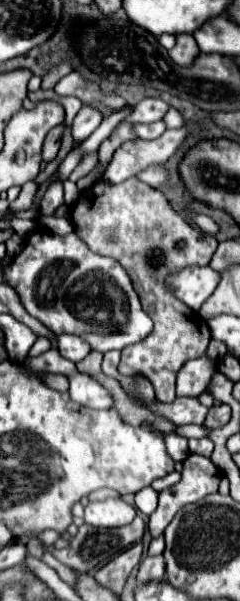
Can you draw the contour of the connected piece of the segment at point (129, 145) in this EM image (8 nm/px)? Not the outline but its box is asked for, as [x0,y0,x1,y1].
[103,127,187,183]

